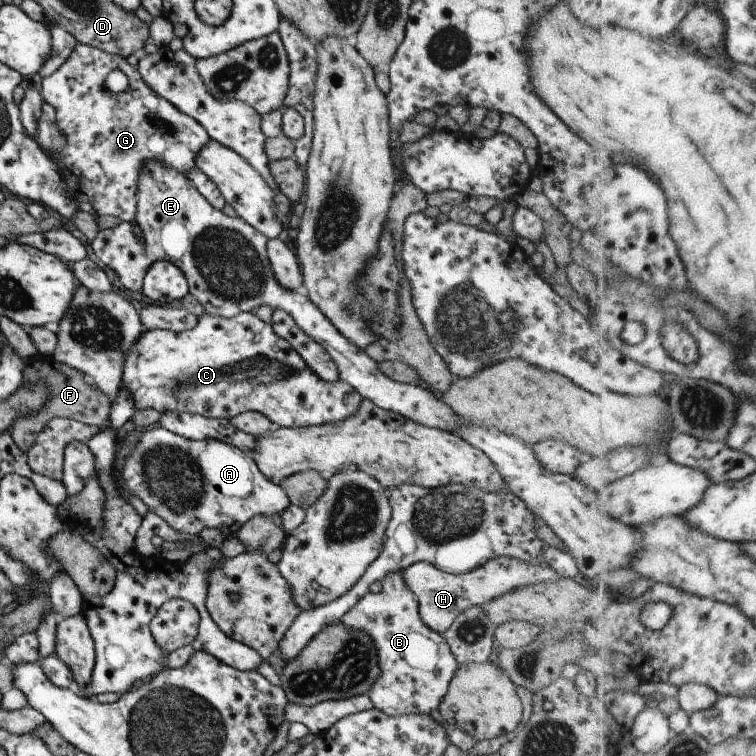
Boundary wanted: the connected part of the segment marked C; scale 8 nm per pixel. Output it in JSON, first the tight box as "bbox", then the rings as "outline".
{"bbox":[121,311,361,428],"outline":[[[248,311],[237,314],[232,318],[224,318],[212,316],[204,313],[198,317],[198,324],[191,329],[174,332],[166,329],[154,329],[146,331],[138,340],[132,344],[126,353],[126,358],[123,364],[123,373],[121,384],[125,391],[133,400],[134,406],[138,411],[146,411],[147,409],[154,409],[164,414],[165,412],[188,413],[191,415],[202,415],[209,419],[232,419],[240,413],[248,411],[256,411],[263,414],[278,427],[286,428],[304,428],[309,426],[318,426],[330,421],[339,421],[348,418],[361,403],[361,396],[357,390],[354,390],[346,382],[340,380],[335,383],[324,382],[306,363],[302,357],[294,350],[294,347],[284,338],[279,337],[272,328],[271,323],[263,321],[256,311]]]}

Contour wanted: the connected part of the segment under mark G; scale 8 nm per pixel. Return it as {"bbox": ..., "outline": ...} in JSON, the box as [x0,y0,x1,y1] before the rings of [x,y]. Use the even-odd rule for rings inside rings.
{"bbox":[41,45,211,221],"outline":[[[75,45],[66,62],[54,74],[43,77],[41,81],[41,95],[46,103],[54,107],[56,122],[67,140],[60,153],[50,156],[57,162],[67,184],[67,191],[79,210],[88,212],[96,219],[110,214],[118,216],[122,221],[132,221],[137,211],[137,182],[141,166],[146,161],[159,160],[186,174],[195,165],[198,152],[211,139],[197,120],[158,96],[140,76],[138,69],[124,57],[102,49]],[[112,70],[121,70],[128,77],[126,90],[115,93],[106,88],[106,76]]]}

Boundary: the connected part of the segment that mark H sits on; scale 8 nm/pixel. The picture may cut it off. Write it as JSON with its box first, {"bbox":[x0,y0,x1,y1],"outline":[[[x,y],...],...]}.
{"bbox":[403,555,563,635],"outline":[[[543,555],[531,561],[523,561],[511,556],[496,557],[485,562],[481,567],[462,574],[438,570],[426,561],[413,562],[403,570],[403,577],[405,584],[415,594],[424,624],[441,635],[448,630],[462,611],[471,606],[482,606],[506,593],[563,578],[543,559]]]}

